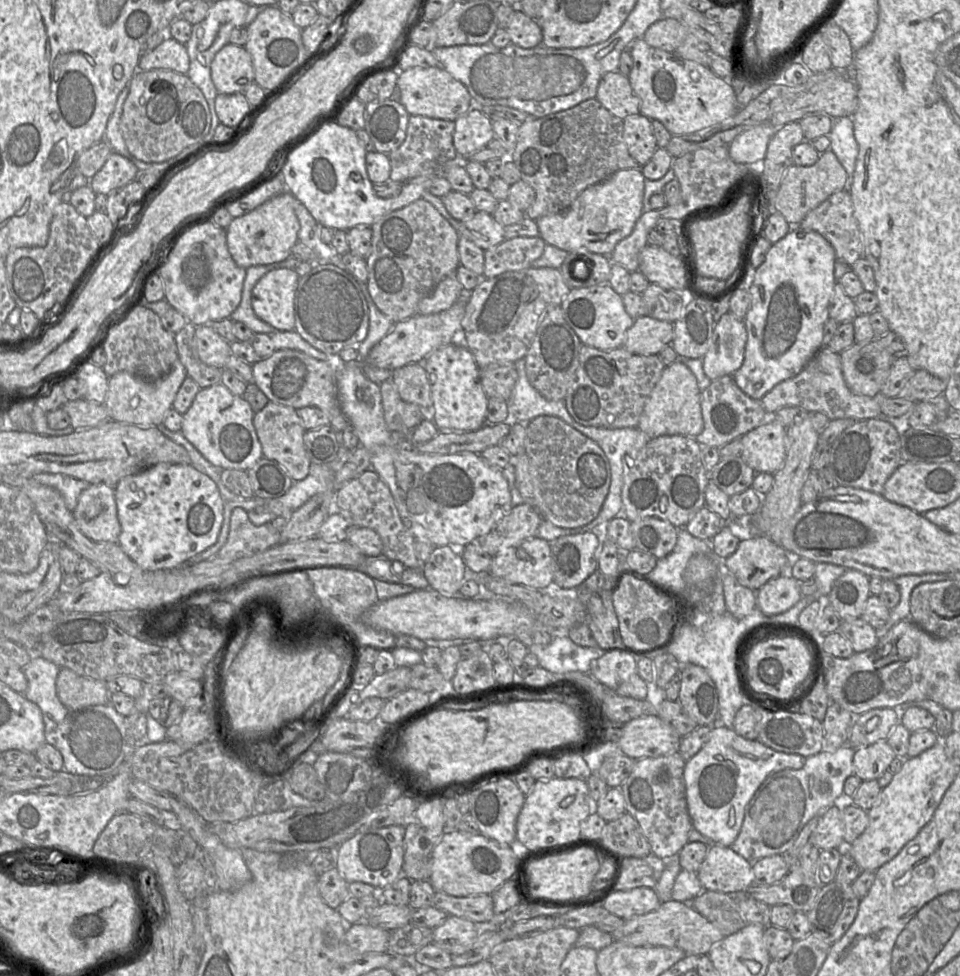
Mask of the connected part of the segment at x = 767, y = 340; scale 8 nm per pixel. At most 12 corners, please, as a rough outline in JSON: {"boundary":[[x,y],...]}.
{"boundary":[[792,226],[749,287],[750,398],[824,346],[833,246]]}

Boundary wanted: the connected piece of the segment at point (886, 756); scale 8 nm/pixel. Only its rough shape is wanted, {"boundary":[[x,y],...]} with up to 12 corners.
{"boundary":[[886,740],[855,749],[853,772],[878,780],[896,755]]}

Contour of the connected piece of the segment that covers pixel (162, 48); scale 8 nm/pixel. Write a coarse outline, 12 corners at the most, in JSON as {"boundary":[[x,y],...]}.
{"boundary":[[166,38],[140,57],[138,69],[173,70],[187,74],[184,44]]}

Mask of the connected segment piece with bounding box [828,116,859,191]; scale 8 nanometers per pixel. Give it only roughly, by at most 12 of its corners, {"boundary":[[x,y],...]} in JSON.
{"boundary":[[851,116],[833,118],[828,138],[847,172],[849,191],[859,151]]}

